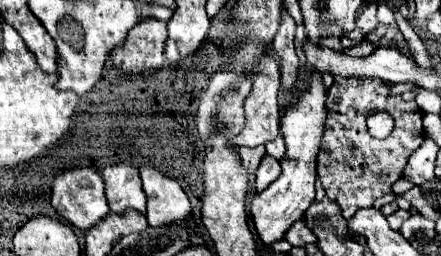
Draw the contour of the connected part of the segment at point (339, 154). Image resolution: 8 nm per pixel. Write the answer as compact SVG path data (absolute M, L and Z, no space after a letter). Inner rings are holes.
M333 76L333 84L327 90L327 124L325 124L325 134L321 140L321 152L317 156L317 176L327 192L329 200L335 200L339 204L341 214L345 218L353 216L359 208L369 208L373 202L391 192L391 186L401 178L403 168L407 164L407 158L411 152L415 152L421 142L425 140L425 130L423 130L423 112L417 106L417 102L405 102L401 96L391 94L391 82L381 80L381 78L371 78L371 76ZM377 112L387 112L395 120L393 132L385 140L377 140L367 132L367 116L377 114Z

